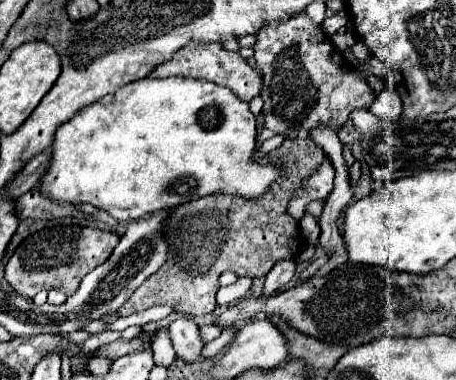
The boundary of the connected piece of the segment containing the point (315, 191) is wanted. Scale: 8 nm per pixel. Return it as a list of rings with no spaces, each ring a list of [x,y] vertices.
[[[324,158],[320,168],[296,188],[296,192],[292,196],[292,202],[288,204],[288,214],[294,220],[302,220],[306,204],[310,200],[328,198],[328,194],[332,192],[332,182],[334,182],[334,168],[332,168],[332,162],[328,158]]]

